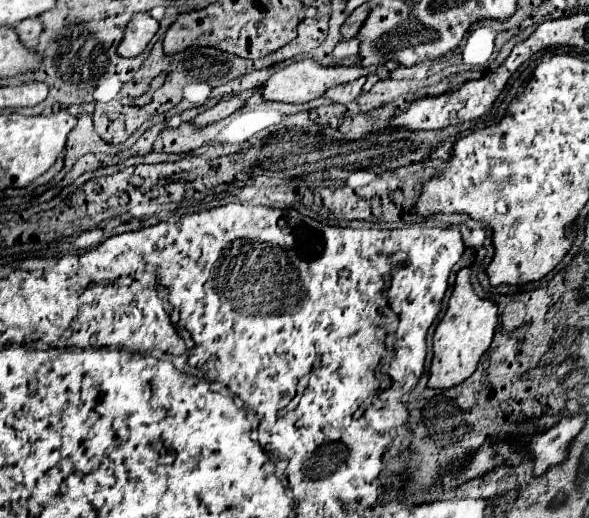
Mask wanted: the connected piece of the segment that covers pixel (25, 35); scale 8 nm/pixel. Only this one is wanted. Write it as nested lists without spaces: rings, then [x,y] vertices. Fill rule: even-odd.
[[[32,17],[32,19],[24,19],[22,23],[14,25],[14,29],[16,29],[16,33],[18,33],[18,37],[20,37],[22,43],[32,45],[40,37],[40,33],[42,33],[44,27],[42,27],[42,23],[40,23],[38,17]]]

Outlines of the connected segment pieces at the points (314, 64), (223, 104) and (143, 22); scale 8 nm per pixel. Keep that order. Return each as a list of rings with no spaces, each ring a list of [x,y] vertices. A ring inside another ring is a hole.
[[[304,59],[298,63],[292,63],[280,71],[276,71],[264,85],[262,85],[262,97],[268,101],[286,101],[286,103],[306,103],[312,101],[316,97],[322,97],[330,87],[348,83],[352,79],[358,79],[362,75],[374,73],[378,67],[358,67],[358,65],[350,65],[350,67],[324,67],[320,65],[316,59]]]
[[[236,93],[236,95],[226,95],[226,97],[222,97],[214,107],[206,109],[204,113],[200,113],[192,123],[194,123],[196,127],[206,127],[206,125],[210,125],[210,123],[216,123],[216,121],[220,121],[220,119],[236,113],[242,105],[244,105],[244,97],[242,97],[240,93]]]
[[[138,13],[126,25],[116,51],[122,57],[136,57],[144,51],[144,47],[150,43],[150,39],[156,35],[156,31],[158,31],[158,21],[152,19],[148,13]]]

